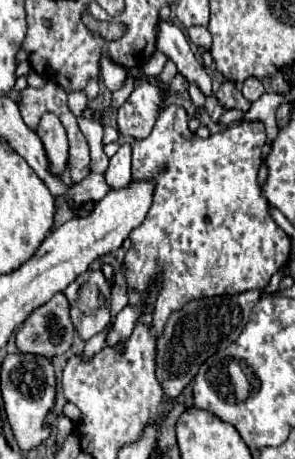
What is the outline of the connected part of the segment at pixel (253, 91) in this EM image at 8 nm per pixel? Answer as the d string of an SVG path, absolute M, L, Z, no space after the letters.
M250 77L250 79L246 79L244 81L244 87L242 87L242 95L252 103L252 101L256 101L260 95L264 93L264 87L262 87L262 83L258 81L258 79L254 79L254 77Z

